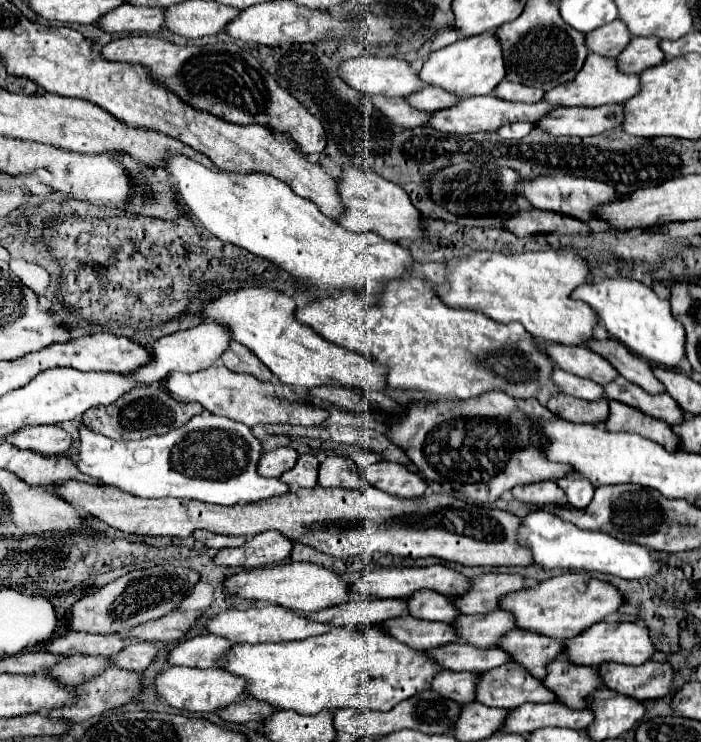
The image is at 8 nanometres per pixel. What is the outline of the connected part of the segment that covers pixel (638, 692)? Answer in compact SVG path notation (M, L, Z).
M645 662L639 666L625 664L601 664L599 674L603 674L603 686L615 690L623 696L635 700L655 700L663 698L669 690L673 670L667 662Z

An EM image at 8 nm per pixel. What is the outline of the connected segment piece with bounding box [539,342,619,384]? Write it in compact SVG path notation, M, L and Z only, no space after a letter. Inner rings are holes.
M539 342L539 348L565 372L571 372L581 378L589 378L597 384L613 382L619 372L599 354L587 346L563 346L563 344L545 344Z

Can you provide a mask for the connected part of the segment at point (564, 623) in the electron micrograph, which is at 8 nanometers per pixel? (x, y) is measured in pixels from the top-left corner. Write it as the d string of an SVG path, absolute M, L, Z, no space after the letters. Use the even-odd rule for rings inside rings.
M565 572L565 574L553 576L549 580L543 580L543 582L535 584L533 588L523 588L523 590L517 590L515 594L505 594L505 598L499 600L499 608L511 610L515 614L515 622L519 622L517 628L535 630L537 634L547 634L547 636L559 638L559 640L581 634L595 622L601 622L601 618L605 618L607 614L615 614L621 604L623 604L623 596L619 594L619 590L615 590L611 584L607 584L603 580L583 574L583 572Z

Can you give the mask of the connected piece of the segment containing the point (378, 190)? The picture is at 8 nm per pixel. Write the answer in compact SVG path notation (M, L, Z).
M351 166L351 168L343 170L339 192L341 192L341 200L345 204L345 212L339 218L339 222L345 230L375 232L375 234L379 234L387 240L395 240L395 242L399 242L399 240L415 242L415 240L423 238L421 212L411 204L407 192L401 186L397 186L377 174Z

